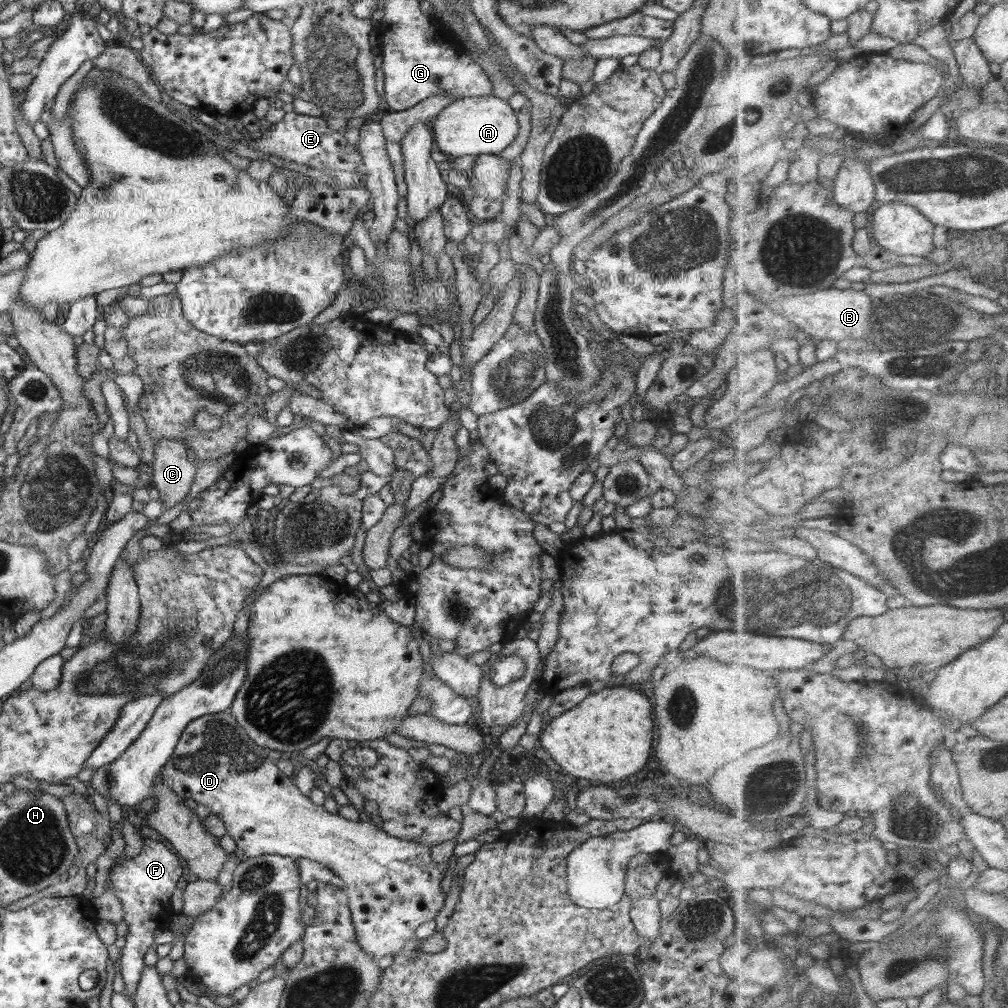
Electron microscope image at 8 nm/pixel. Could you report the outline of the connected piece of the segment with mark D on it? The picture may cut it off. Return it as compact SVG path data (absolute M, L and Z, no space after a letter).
M230 709L219 713L205 714L204 716L199 716L196 720L192 720L184 729L172 758L168 760L162 768L162 781L164 781L163 783L172 792L179 794L181 798L194 800L196 804L206 806L206 808L210 810L210 815L217 816L219 820L224 823L226 834L234 839L234 842L237 844L237 849L244 852L245 858L262 856L264 854L294 857L295 859L307 858L315 860L316 862L321 862L324 866L333 870L342 882L344 882L344 886L342 886L341 889L350 896L349 907L351 908L351 919L356 931L357 943L360 945L360 948L362 948L366 954L371 954L376 961L379 961L387 954L394 956L397 952L403 950L405 946L413 942L416 938L414 932L416 932L416 928L418 928L420 924L434 919L438 912L442 910L445 898L440 887L440 881L443 878L442 869L444 865L433 862L428 847L424 846L422 843L414 843L414 841L409 841L408 839L399 839L390 836L387 832L384 832L379 825L376 825L372 821L350 821L344 819L341 815L338 815L338 813L330 813L326 811L323 806L312 803L309 797L304 795L298 787L296 787L295 782L290 777L286 776L286 774L283 774L275 766L274 762L268 758L268 753L270 751L270 749L258 746L248 736L248 733L238 724L236 717L232 716Z

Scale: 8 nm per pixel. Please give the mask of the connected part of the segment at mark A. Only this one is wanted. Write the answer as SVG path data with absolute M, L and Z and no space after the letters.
M494 95L465 97L445 106L431 121L431 131L438 150L448 156L500 155L512 145L518 134L516 111L507 100Z

